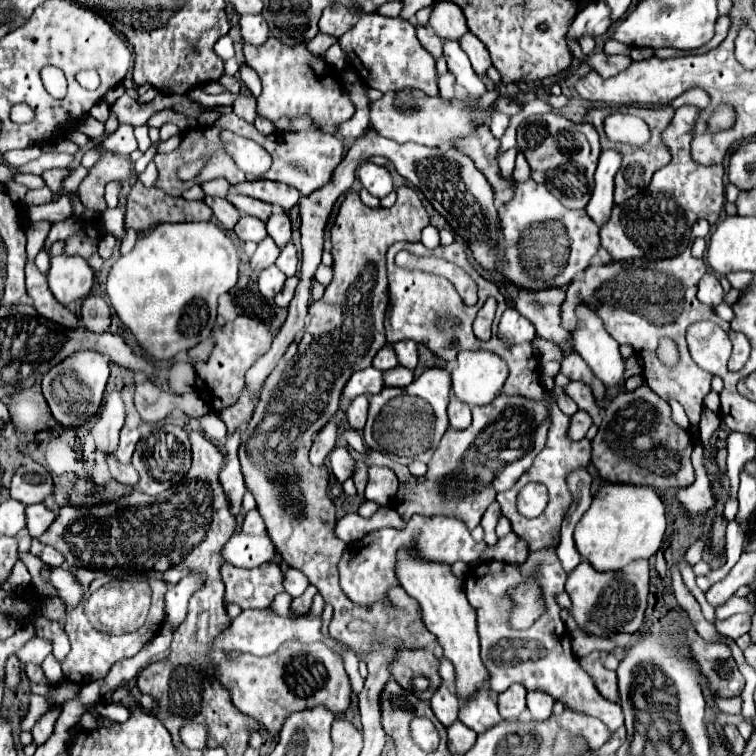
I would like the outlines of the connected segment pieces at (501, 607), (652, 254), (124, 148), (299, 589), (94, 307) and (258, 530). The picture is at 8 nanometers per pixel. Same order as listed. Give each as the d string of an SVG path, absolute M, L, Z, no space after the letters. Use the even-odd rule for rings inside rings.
M551 544L547 546L547 550L529 552L527 560L521 564L487 560L471 568L465 576L465 592L469 604L477 610L477 630L481 638L483 664L491 674L489 688L495 692L505 692L511 684L519 682L527 690L547 692L573 712L583 712L603 720L615 732L619 726L623 726L621 704L605 700L595 688L591 676L579 666L579 660L571 650L571 638L567 634L565 622L559 616L561 606L557 604L557 594L563 592L567 572L563 570L555 554L555 548L557 546ZM531 572L541 572L541 586L543 598L547 602L547 612L529 630L513 630L509 628L509 614L513 602L507 596L507 590L523 582L523 578L527 578Z
M683 106L675 112L661 140L671 152L671 162L653 174L651 184L645 190L645 196L633 196L627 204L615 206L611 220L601 228L601 246L613 256L613 260L661 260L679 256L691 242L691 228L697 220L705 218L711 226L715 226L721 218L723 202L725 202L725 170L721 164L703 166L691 160L689 142L691 142L691 126L699 108Z
M123 124L117 128L115 134L107 136L103 140L103 150L109 150L109 152L115 152L115 154L121 154L121 156L129 156L133 150L137 150L137 140L135 140L135 134L133 134L133 128Z
M289 568L285 572L285 592L291 594L293 598L301 596L307 590L307 586L309 586L309 580L307 580L307 576L303 572L299 572L295 568Z
M87 296L81 308L81 320L83 326L91 332L103 334L109 330L111 324L111 308L101 296Z
M257 510L247 512L241 532L243 532L243 534L263 534L263 532L265 532L265 522L259 518L259 512L257 512Z

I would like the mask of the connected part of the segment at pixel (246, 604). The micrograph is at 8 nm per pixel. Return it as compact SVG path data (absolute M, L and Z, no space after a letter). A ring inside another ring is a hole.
M267 562L253 570L223 564L221 580L225 584L225 604L233 602L243 610L269 608L273 598L284 591L284 575L277 562Z

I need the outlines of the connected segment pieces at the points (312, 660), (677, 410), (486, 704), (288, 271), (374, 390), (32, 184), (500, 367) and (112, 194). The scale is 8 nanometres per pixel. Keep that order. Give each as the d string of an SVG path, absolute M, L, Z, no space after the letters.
M285 642L275 654L259 658L259 656L249 656L249 654L239 654L237 658L231 658L223 652L217 652L215 648L209 652L209 664L213 666L215 678L227 686L233 704L247 716L255 718L259 724L263 724L271 734L277 734L283 726L283 720L297 710L313 708L313 706L327 706L335 714L343 714L349 704L351 704L351 686L349 686L349 676L343 668L343 660L339 654L335 654L331 648L323 646L323 642L313 642L303 646L301 642Z
M669 402L671 404L671 410L673 410L673 414L671 414L671 418L673 418L673 422L677 424L677 426L681 426L681 428L689 428L689 420L687 420L687 416L685 416L685 412L683 412L683 408L677 404L677 402Z
M481 690L479 694L471 696L465 706L459 710L459 720L469 726L471 730L475 730L477 734L493 728L495 724L499 724L503 718L497 712L497 704L489 698L487 690Z
M289 242L285 248L281 248L281 254L277 258L277 268L285 274L285 276L295 276L297 274L297 266L299 266L299 256L297 256L297 248L293 242Z
M369 366L365 370L355 372L347 380L347 386L343 390L343 398L355 400L361 394L365 394L365 396L379 394L379 390L383 390L383 372L381 370L375 370L373 366Z
M17 172L15 180L25 184L27 188L43 188L45 186L45 180L41 176L37 176L37 174L21 174L21 172Z
M463 350L457 356L457 362L459 362L459 366L451 372L453 394L461 402L467 402L469 406L485 406L485 404L493 402L495 396L501 392L501 388L507 380L507 374L509 374L509 368L507 368L505 360L499 358L497 354L485 352L485 350Z
M109 182L105 186L105 200L107 200L107 206L109 208L115 208L117 202L119 202L119 192L121 192L121 182Z

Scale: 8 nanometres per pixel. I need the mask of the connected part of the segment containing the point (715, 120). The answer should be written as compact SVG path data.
M719 106L715 108L715 112L711 114L711 118L707 120L707 128L711 132L719 132L719 130L727 130L735 124L735 108L733 106Z

